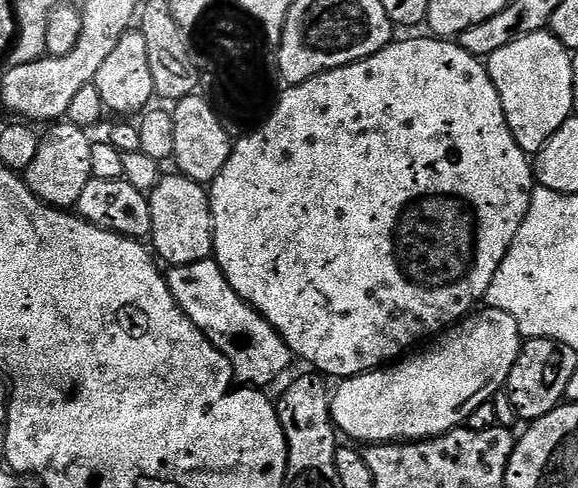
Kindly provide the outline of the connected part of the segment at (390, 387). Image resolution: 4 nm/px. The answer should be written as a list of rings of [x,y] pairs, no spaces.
[[[485,306],[484,311],[480,310],[473,310],[451,329],[443,332],[436,341],[440,343],[433,342],[429,351],[408,357],[413,359],[405,358],[375,371],[339,380],[335,384],[336,391],[334,387],[330,395],[332,422],[336,424],[337,432],[341,436],[349,435],[350,438],[357,439],[352,440],[357,444],[375,445],[437,439],[447,431],[465,426],[470,413],[474,413],[478,405],[491,403],[496,393],[505,390],[508,374],[510,369],[514,369],[514,361],[518,361],[522,346],[518,321],[514,321],[510,313],[502,313],[502,309],[489,306]]]

